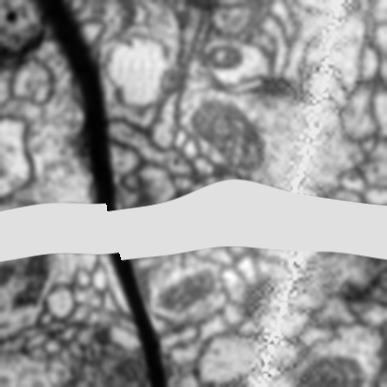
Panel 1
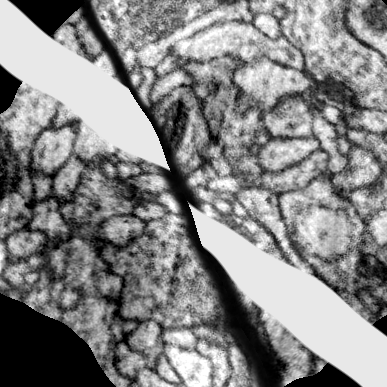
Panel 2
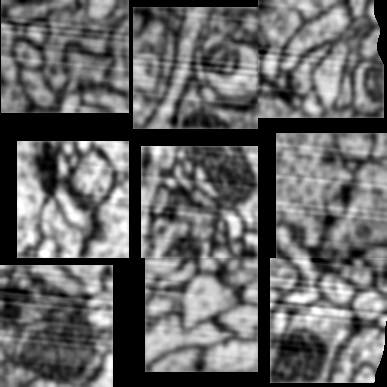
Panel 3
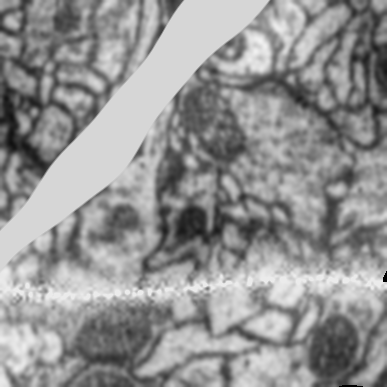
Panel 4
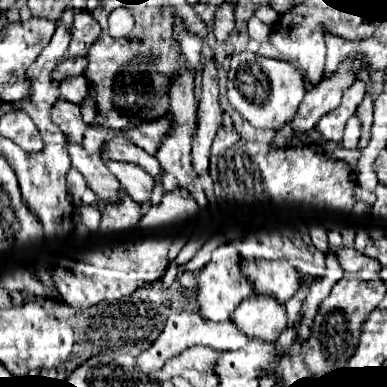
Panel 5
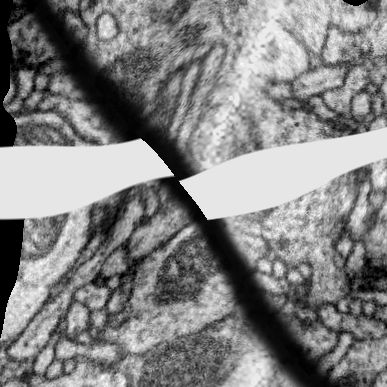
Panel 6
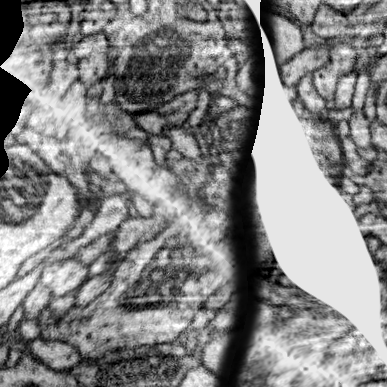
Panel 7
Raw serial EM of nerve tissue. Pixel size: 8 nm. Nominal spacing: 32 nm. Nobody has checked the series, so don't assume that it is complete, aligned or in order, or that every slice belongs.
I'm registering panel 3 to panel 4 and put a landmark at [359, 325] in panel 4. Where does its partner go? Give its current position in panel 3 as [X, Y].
[324, 339]

